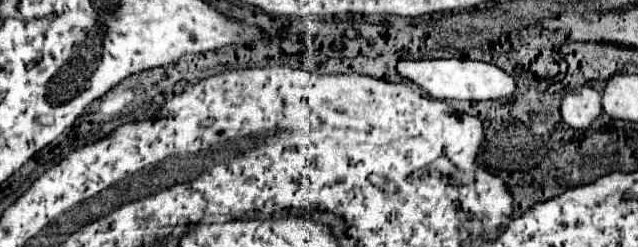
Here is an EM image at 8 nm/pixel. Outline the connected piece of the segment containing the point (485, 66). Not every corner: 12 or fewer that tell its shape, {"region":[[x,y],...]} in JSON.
{"region":[[459,59],[399,61],[433,99],[499,99],[515,79]]}

